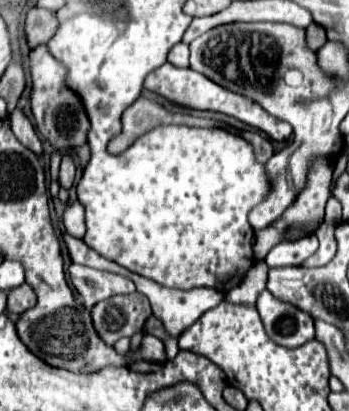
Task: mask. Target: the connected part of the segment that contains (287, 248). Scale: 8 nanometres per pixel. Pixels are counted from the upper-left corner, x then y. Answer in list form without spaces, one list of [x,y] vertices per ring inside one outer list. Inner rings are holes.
[[[308,234],[302,240],[296,242],[282,242],[278,246],[274,246],[268,256],[264,258],[264,262],[270,268],[282,268],[284,262],[288,262],[288,266],[302,266],[302,262],[306,258],[310,258],[314,252],[318,250],[318,238]]]

